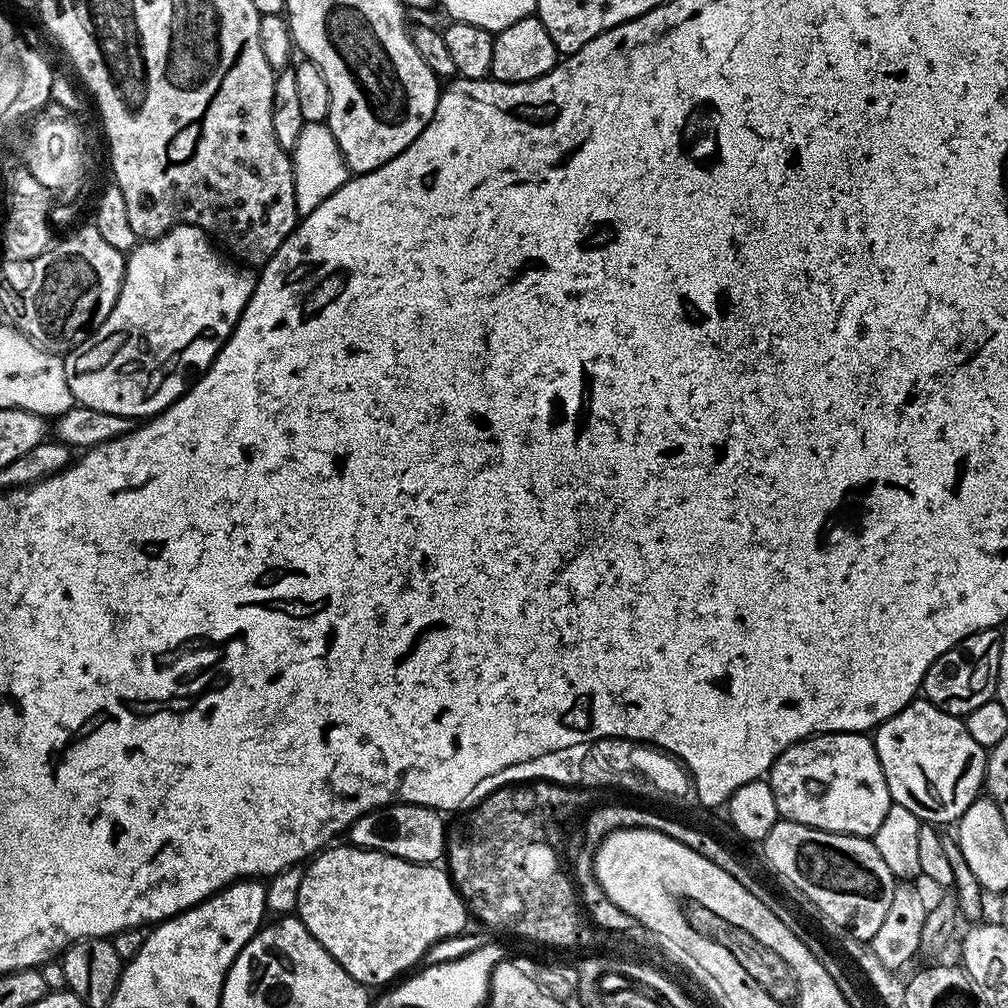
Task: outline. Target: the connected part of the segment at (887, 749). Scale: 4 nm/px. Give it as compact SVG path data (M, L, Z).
M926 699L911 700L898 714L882 721L875 729L874 743L892 803L906 806L923 823L955 825L985 787L985 748L970 738L961 717L943 712Z

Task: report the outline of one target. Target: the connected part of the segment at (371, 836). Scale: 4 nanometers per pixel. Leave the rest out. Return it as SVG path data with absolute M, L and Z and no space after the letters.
M387 804L373 812L362 814L348 829L347 839L358 848L368 848L372 852L385 852L415 864L436 864L446 845L446 823L435 807L427 808L417 804Z

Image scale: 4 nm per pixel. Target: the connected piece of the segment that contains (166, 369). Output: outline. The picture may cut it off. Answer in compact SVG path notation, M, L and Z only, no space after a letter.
M176 224L166 234L159 236L157 240L146 240L137 243L127 253L124 266L124 281L120 287L114 310L110 310L106 322L102 322L102 326L98 326L96 332L87 336L77 348L73 348L71 352L63 357L64 369L66 370L66 386L70 386L70 394L77 405L85 404L94 410L106 410L110 414L118 414L119 416L151 418L176 403L176 399L184 395L197 378L203 376L204 371L212 365L214 358L230 338L230 334L240 320L242 310L248 305L248 299L252 297L252 291L256 289L257 273L251 267L241 266L239 263L233 262L219 247L216 249L215 246L217 247L213 237L198 225Z

